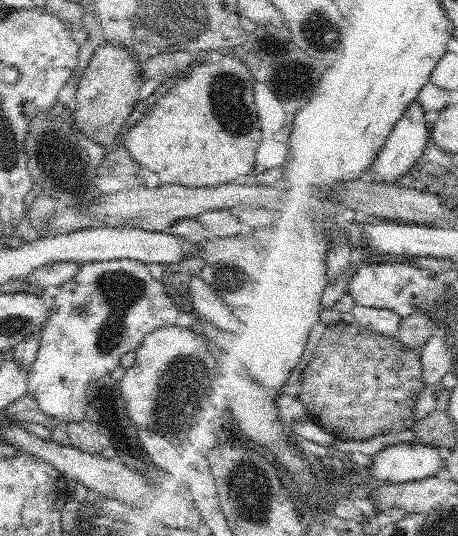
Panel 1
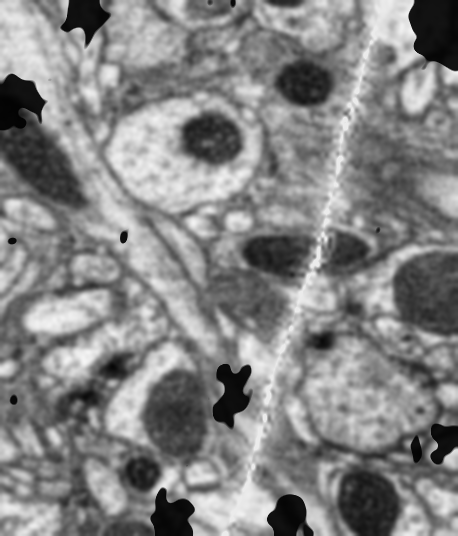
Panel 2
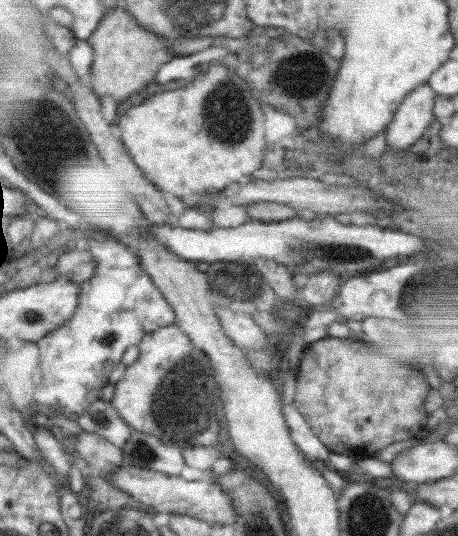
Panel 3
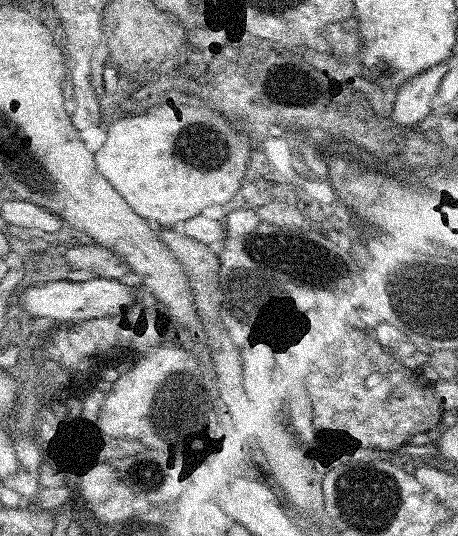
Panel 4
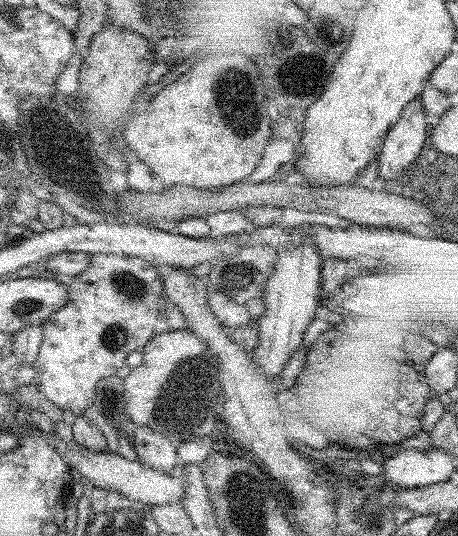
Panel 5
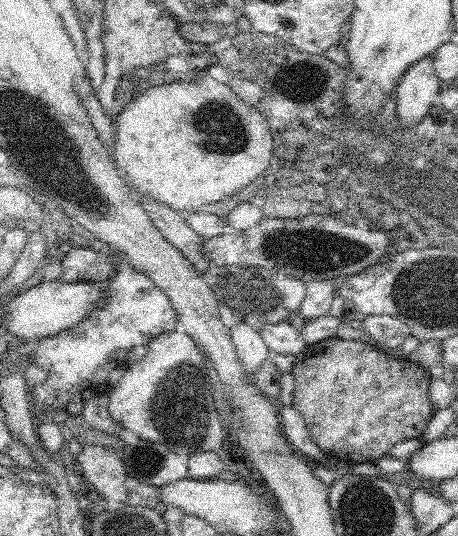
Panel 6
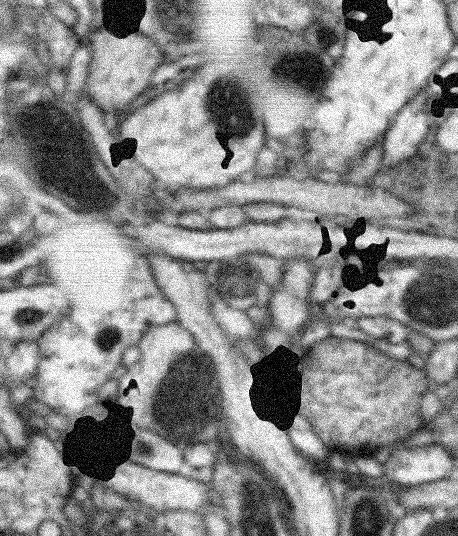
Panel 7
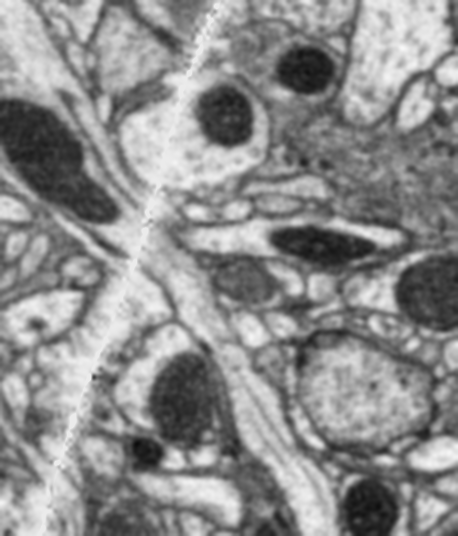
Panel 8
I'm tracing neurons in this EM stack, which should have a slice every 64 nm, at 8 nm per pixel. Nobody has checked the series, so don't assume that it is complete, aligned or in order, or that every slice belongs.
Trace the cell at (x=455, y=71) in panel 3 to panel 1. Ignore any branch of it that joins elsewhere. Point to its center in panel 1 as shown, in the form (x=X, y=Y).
(x=451, y=74)

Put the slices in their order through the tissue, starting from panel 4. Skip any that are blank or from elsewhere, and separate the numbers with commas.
4, 2, 6, 8, 3, 7, 5, 1

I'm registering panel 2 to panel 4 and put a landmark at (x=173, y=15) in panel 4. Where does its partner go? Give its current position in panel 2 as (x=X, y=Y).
(x=183, y=12)

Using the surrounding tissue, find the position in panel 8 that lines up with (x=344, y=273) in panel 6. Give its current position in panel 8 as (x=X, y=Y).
(x=345, y=269)

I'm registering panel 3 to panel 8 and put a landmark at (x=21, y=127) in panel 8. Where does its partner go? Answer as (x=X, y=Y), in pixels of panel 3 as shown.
(x=23, y=121)

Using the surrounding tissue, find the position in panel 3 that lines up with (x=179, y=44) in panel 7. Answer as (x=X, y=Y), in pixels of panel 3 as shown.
(x=179, y=44)

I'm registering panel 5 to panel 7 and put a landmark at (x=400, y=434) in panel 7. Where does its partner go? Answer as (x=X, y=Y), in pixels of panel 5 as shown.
(x=407, y=436)

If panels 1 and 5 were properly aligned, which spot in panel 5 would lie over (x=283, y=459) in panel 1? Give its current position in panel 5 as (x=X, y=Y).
(x=277, y=463)

